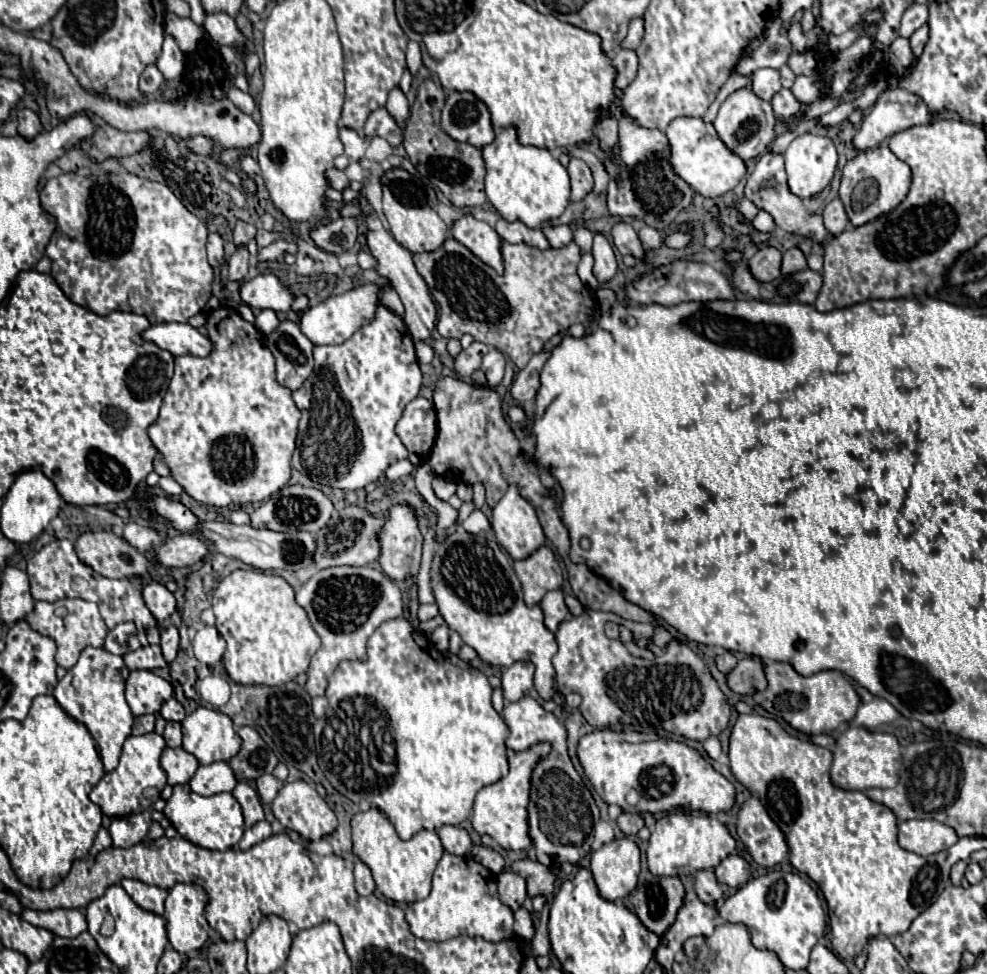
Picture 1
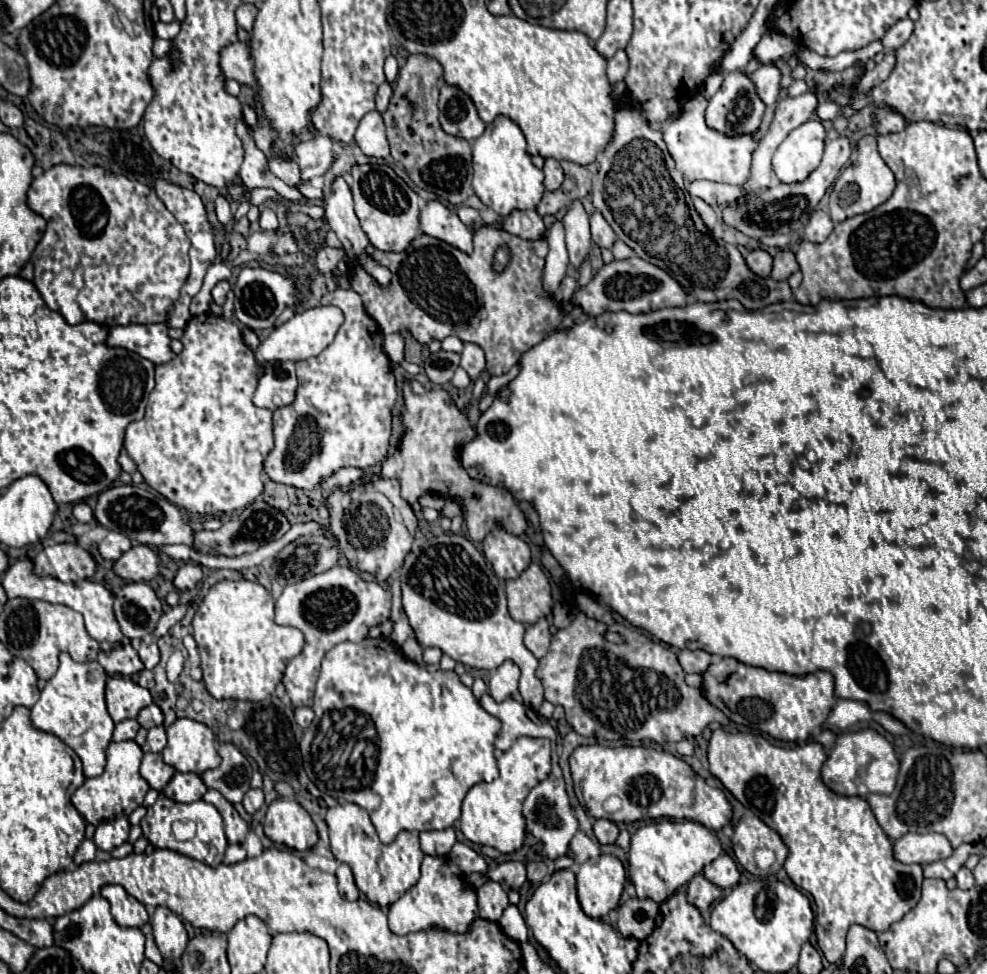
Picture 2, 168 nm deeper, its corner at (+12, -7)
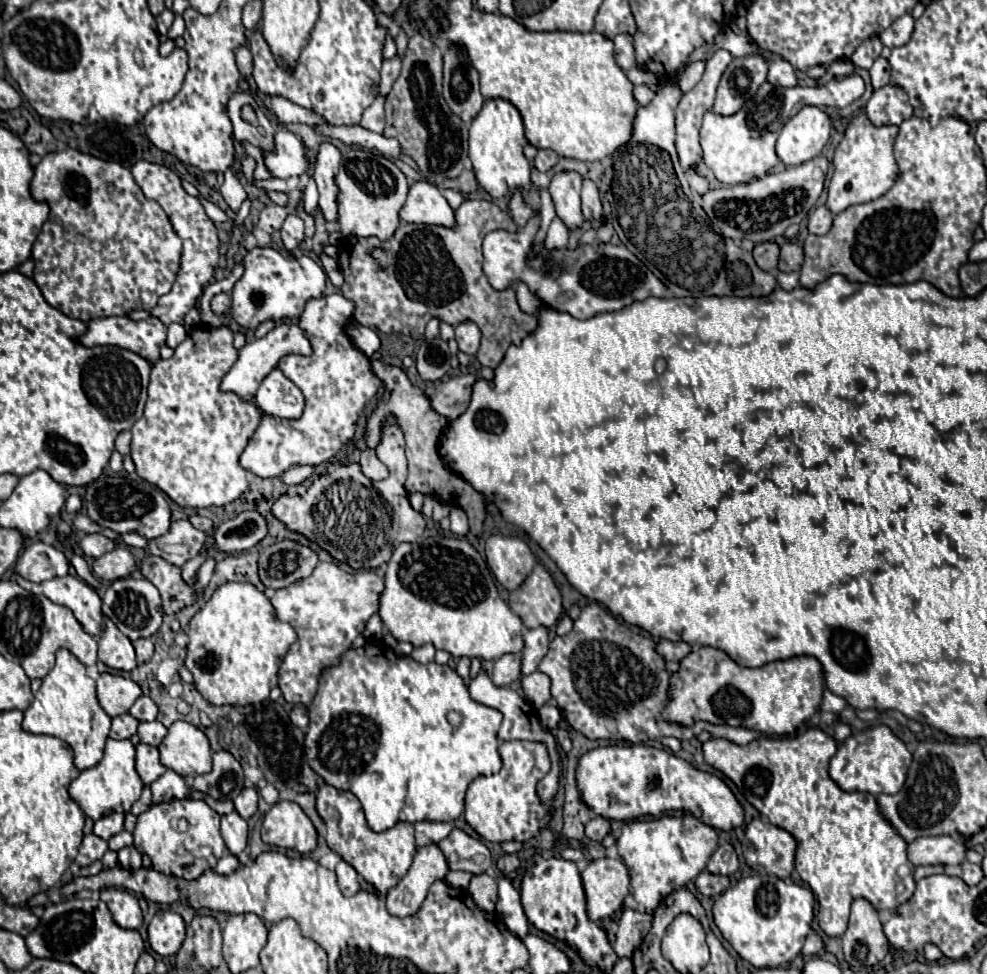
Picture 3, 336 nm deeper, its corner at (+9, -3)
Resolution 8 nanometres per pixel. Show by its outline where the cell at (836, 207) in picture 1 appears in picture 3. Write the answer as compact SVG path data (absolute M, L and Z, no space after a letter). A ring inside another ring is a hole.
M819 206L809 214L809 232L811 234L825 234L833 224L833 214L827 206Z

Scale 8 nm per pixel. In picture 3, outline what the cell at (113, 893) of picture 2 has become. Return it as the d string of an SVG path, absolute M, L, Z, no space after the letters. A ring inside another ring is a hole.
M103 888L101 900L109 906L109 912L113 914L117 926L127 930L137 930L143 924L139 902L131 892L117 890L117 888Z

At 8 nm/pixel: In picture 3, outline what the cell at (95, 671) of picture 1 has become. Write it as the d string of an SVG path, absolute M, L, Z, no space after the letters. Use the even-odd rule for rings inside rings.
M65 648L57 652L57 662L43 678L31 706L23 712L23 730L31 734L47 734L67 742L73 750L73 764L77 770L95 766L105 748L111 718L99 706L95 696L95 680L87 676L85 666Z

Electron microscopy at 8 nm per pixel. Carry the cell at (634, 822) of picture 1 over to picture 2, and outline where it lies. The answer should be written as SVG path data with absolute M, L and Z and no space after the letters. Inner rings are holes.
M604 818L596 820L596 824L594 824L594 836L598 838L600 844L614 844L618 834L620 834L620 830L618 830L618 826L614 822L604 820Z

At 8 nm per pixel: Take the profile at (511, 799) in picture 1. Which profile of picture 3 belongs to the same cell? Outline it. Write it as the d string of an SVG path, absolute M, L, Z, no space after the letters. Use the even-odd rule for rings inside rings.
M523 740L501 742L499 754L503 768L495 776L479 776L469 784L465 796L465 820L481 838L489 842L527 842L545 826L545 820L551 820L553 814L553 808L541 802L535 790L537 782L549 772L549 756L543 744Z

